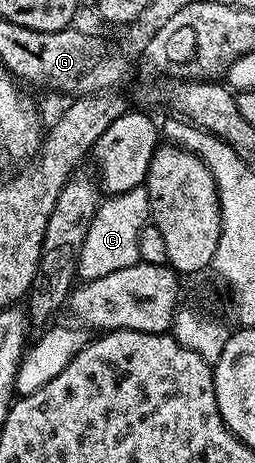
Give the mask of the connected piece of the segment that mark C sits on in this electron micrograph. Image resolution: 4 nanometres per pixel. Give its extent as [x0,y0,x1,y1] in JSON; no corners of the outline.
[78,185,150,280]

